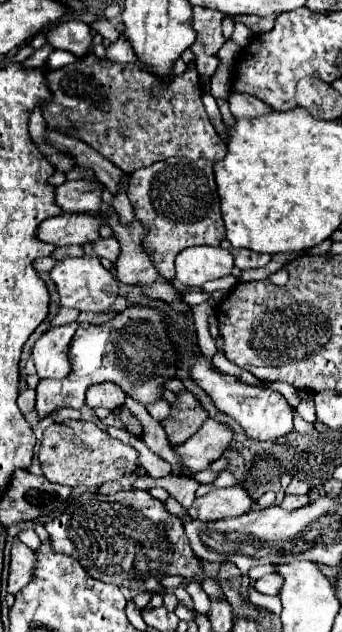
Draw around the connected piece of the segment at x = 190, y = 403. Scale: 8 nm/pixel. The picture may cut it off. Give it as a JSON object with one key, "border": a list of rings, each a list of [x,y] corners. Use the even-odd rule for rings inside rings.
{"border":[[[182,392],[178,394],[176,404],[172,404],[170,416],[162,422],[162,426],[172,446],[180,446],[192,434],[198,432],[198,428],[204,424],[206,418],[208,418],[208,412],[200,404],[200,400],[192,392]]]}

